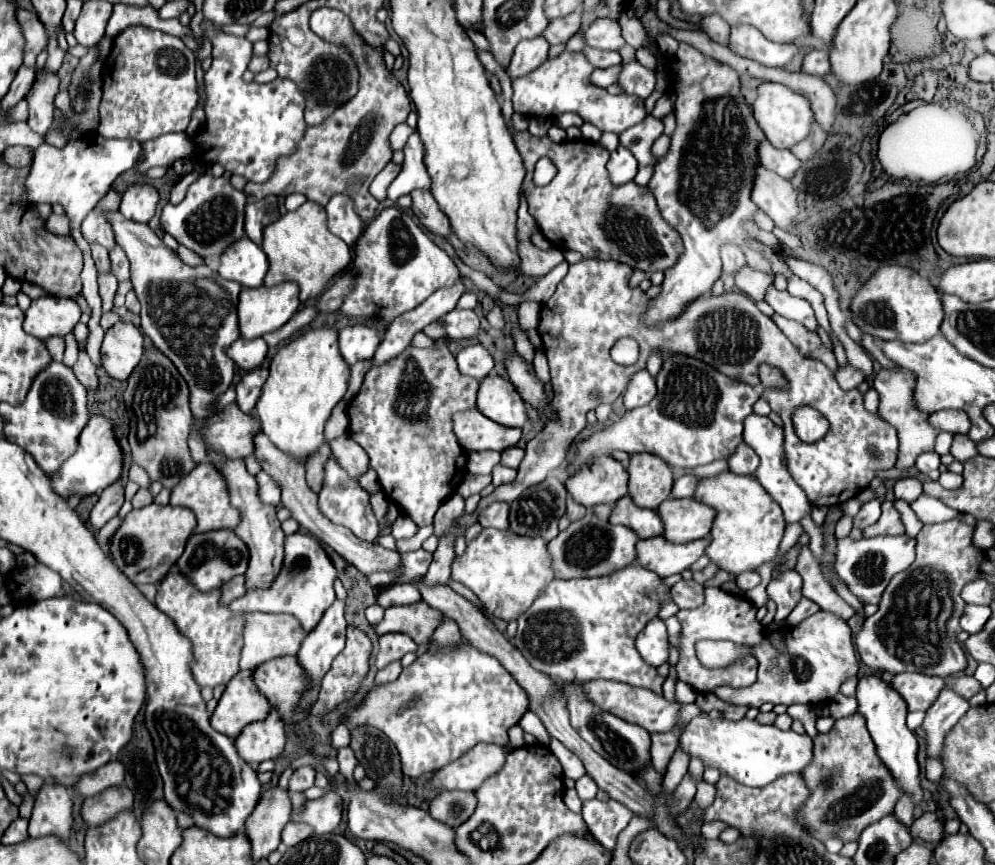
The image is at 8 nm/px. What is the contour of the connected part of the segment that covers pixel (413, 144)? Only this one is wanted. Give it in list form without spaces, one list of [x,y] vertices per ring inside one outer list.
[[[419,135],[409,137],[403,153],[405,153],[405,161],[401,165],[401,173],[387,189],[387,199],[391,199],[393,203],[401,195],[409,195],[413,189],[429,189],[431,185],[429,173],[423,163],[423,145]]]

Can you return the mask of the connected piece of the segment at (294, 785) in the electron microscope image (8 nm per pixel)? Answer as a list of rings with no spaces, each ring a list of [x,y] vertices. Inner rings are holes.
[[[299,767],[289,781],[289,789],[291,791],[305,791],[309,787],[313,787],[315,783],[315,769],[313,767]]]

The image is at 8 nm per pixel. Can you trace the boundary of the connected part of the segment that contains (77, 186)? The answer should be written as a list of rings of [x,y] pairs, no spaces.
[[[85,135],[77,141],[67,141],[63,149],[57,149],[53,145],[39,145],[35,151],[35,159],[29,171],[29,177],[25,181],[25,191],[21,195],[21,203],[59,203],[65,207],[73,237],[81,251],[89,249],[85,239],[81,237],[79,225],[87,217],[87,213],[109,193],[113,181],[123,173],[135,167],[139,161],[139,143],[133,139],[103,139],[101,135]]]

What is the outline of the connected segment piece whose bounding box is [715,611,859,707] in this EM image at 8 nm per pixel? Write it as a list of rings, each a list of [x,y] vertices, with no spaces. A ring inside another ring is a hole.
[[[817,611],[815,615],[807,617],[799,627],[789,627],[783,635],[785,649],[777,649],[767,639],[763,639],[755,649],[755,657],[759,661],[759,677],[751,687],[745,689],[731,689],[731,687],[717,687],[715,695],[727,703],[739,703],[747,707],[761,707],[763,703],[829,703],[833,695],[839,691],[841,683],[847,677],[857,675],[859,663],[855,659],[851,627],[845,619]]]

